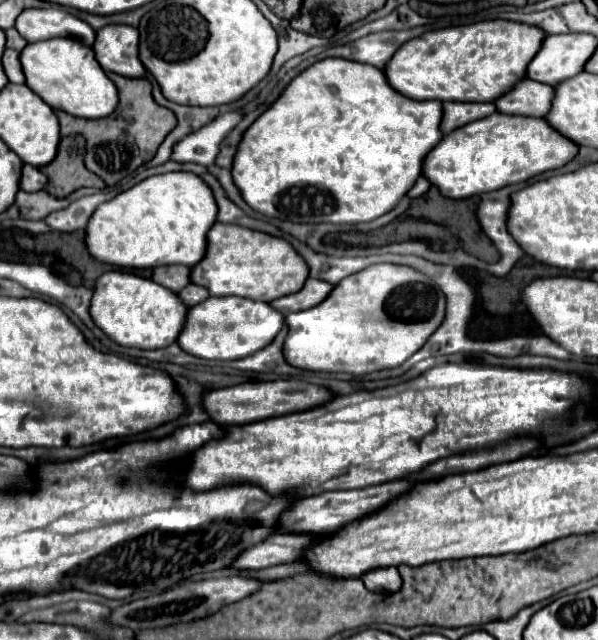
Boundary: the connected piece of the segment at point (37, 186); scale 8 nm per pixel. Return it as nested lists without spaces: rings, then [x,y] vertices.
[[[29,164],[23,166],[23,176],[21,176],[21,190],[25,192],[39,192],[47,186],[47,176]]]

